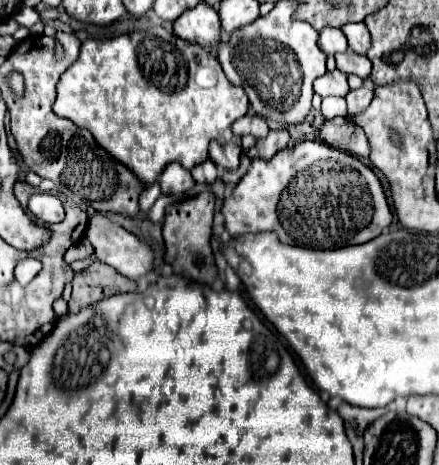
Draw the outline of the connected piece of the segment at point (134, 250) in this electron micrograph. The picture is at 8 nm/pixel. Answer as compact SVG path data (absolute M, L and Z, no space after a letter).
M95 214L89 218L89 226L87 226L87 238L89 242L93 244L95 248L95 256L113 266L119 274L123 274L125 278L129 280L139 280L141 276L147 276L151 270L153 270L153 260L155 260L155 254L153 254L153 248L143 242L141 238L137 238L135 234L127 232L125 228L121 228L119 224L113 224L107 216L103 214Z

